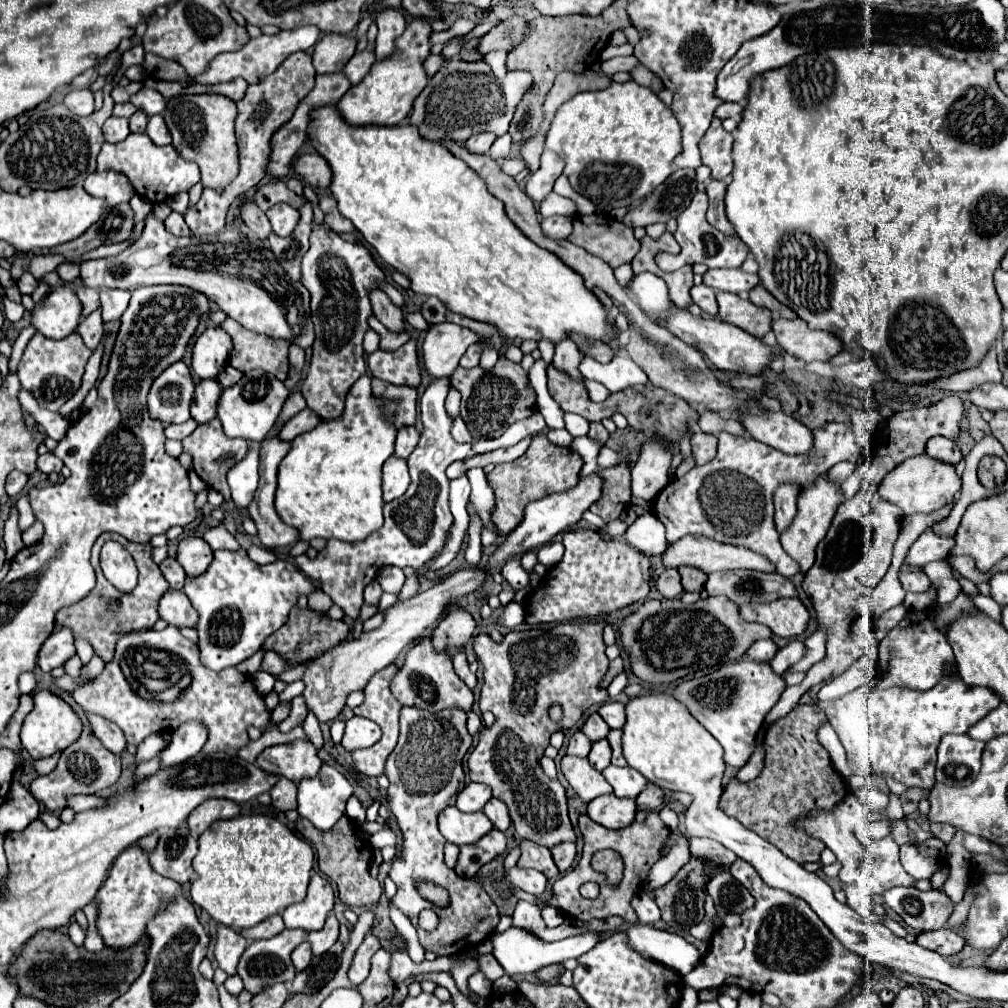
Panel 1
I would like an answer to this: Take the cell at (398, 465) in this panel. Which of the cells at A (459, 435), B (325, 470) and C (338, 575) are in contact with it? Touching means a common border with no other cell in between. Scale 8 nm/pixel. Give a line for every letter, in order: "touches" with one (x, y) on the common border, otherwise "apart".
A: apart
B: touches (382, 477)
C: touches (407, 486)

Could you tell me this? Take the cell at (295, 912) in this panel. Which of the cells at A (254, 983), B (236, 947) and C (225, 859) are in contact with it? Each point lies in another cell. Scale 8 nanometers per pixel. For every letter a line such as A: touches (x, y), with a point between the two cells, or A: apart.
A: touches (297, 927)
B: apart
C: touches (303, 898)

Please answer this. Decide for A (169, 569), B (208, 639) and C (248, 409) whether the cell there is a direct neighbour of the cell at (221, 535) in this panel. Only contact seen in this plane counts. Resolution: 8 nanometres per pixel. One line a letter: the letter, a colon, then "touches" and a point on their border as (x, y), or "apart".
A: apart
B: touches (227, 549)
C: apart

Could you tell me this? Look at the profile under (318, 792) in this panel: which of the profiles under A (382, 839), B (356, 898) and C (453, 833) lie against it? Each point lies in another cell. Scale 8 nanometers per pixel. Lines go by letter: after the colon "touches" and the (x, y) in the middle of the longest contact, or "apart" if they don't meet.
A: apart
B: touches (318, 827)
C: apart

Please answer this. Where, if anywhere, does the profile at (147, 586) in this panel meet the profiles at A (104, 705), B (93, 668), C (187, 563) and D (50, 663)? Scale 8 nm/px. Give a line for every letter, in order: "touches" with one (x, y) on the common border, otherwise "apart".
A: touches (121, 636)
B: touches (100, 658)
C: apart
D: touches (67, 628)

